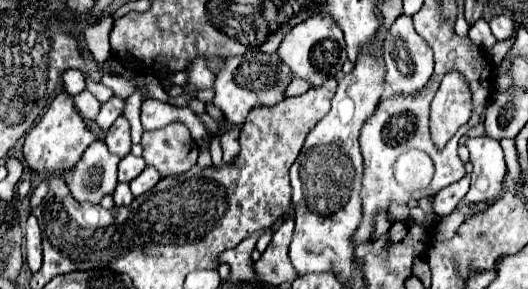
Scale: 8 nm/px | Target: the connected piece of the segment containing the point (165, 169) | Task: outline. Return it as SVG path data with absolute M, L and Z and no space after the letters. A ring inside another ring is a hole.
M172 122L166 128L142 134L142 158L162 176L188 172L198 158L198 146L190 138L182 122Z

